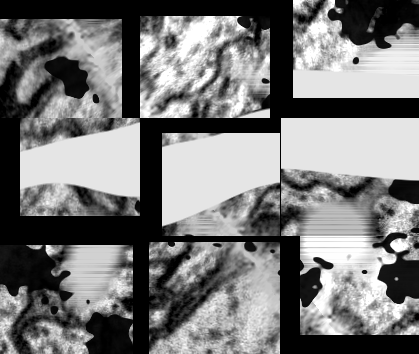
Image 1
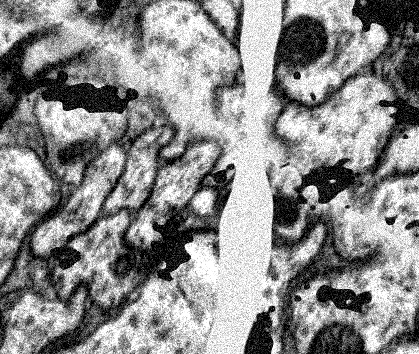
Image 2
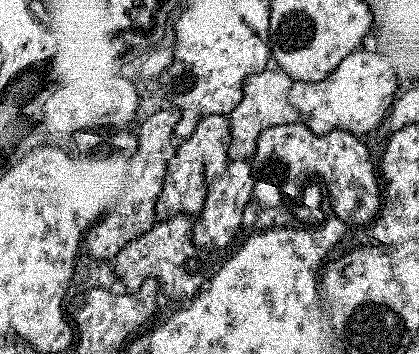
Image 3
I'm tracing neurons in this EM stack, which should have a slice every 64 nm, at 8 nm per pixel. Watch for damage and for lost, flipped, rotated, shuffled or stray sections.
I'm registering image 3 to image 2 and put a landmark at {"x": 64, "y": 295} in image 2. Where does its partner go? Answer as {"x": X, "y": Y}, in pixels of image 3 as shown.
{"x": 135, "y": 290}

